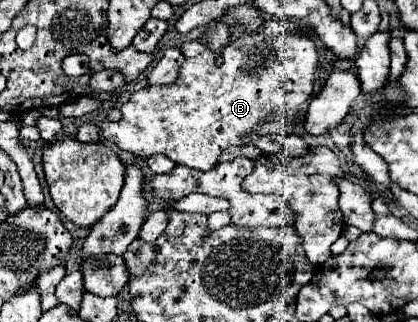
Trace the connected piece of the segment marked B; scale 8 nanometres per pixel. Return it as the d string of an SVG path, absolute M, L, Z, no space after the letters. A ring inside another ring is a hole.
M269 18L265 20L265 28L261 32L253 36L241 36L239 32L233 32L233 36L233 42L227 44L221 54L209 50L205 46L205 40L185 42L181 46L185 62L179 70L177 82L171 86L147 86L141 92L135 92L131 100L121 106L119 122L103 120L103 138L115 142L121 150L131 152L139 158L165 154L175 164L185 164L195 170L209 170L217 164L221 150L229 146L243 146L243 134L275 134L283 132L289 124L299 124L307 110L305 104L309 104L313 94L313 74L319 60L319 54L315 50L315 44L309 40L309 34L303 34L301 28L291 20ZM219 56L223 58L221 66L215 64ZM269 116L273 116L273 120L269 120L269 124L261 124Z

